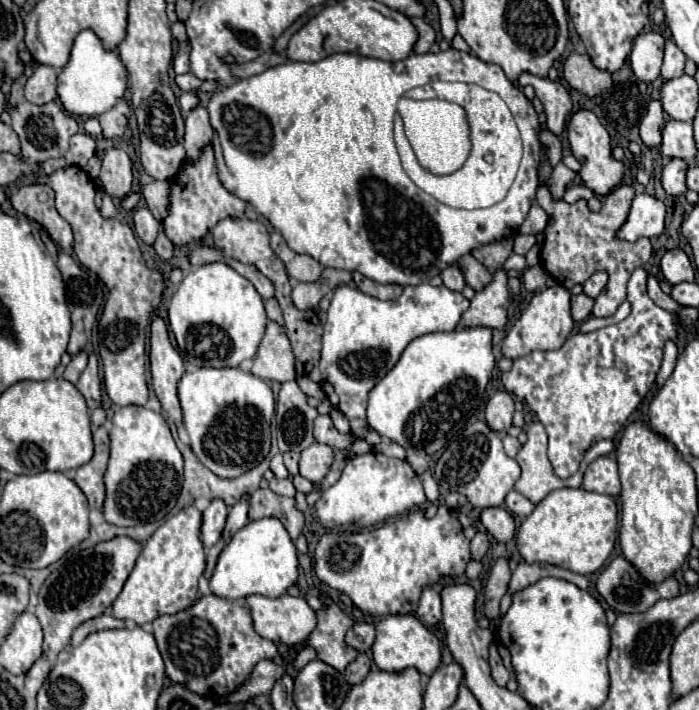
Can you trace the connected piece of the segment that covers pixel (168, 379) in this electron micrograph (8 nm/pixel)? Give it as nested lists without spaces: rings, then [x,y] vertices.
[[[160,317],[152,319],[150,335],[149,366],[152,371],[152,387],[162,403],[162,409],[178,425],[182,421],[182,411],[176,395],[176,385],[184,375],[184,361],[168,339],[168,329]]]

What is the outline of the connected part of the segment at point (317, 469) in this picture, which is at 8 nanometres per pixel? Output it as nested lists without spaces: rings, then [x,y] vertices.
[[[312,443],[308,449],[302,451],[302,467],[300,467],[300,475],[312,483],[320,483],[330,465],[332,465],[334,453],[328,445],[322,443]]]

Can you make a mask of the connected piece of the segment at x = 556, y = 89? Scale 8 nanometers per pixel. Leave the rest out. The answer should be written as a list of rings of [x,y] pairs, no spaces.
[[[522,73],[518,83],[522,87],[526,87],[526,85],[534,87],[536,97],[544,105],[546,127],[554,135],[560,135],[566,127],[568,115],[572,113],[572,101],[570,101],[568,91],[562,87],[562,83],[550,81],[550,79],[544,79],[544,77],[536,77],[536,75],[530,75],[530,73]]]

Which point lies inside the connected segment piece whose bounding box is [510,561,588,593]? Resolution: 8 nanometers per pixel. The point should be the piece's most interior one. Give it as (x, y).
(526, 574)

